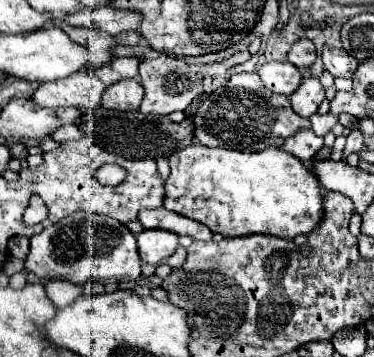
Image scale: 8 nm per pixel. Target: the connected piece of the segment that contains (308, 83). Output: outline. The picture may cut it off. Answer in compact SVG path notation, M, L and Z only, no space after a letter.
M303 78L299 90L295 90L295 94L291 94L289 98L291 98L293 110L299 116L309 118L317 112L319 104L325 100L325 88L317 78Z

